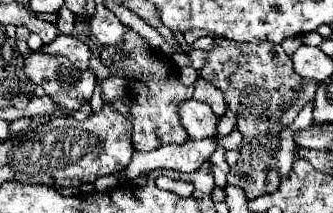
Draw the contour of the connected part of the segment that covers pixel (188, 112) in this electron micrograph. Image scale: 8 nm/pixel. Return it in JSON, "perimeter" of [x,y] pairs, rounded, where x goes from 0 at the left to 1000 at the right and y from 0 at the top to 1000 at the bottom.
{"perimeter":[[[553,469],[535,498],[535,535],[571,657],[607,657],[649,629],[655,554],[625,488],[607,488],[595,469]]]}

